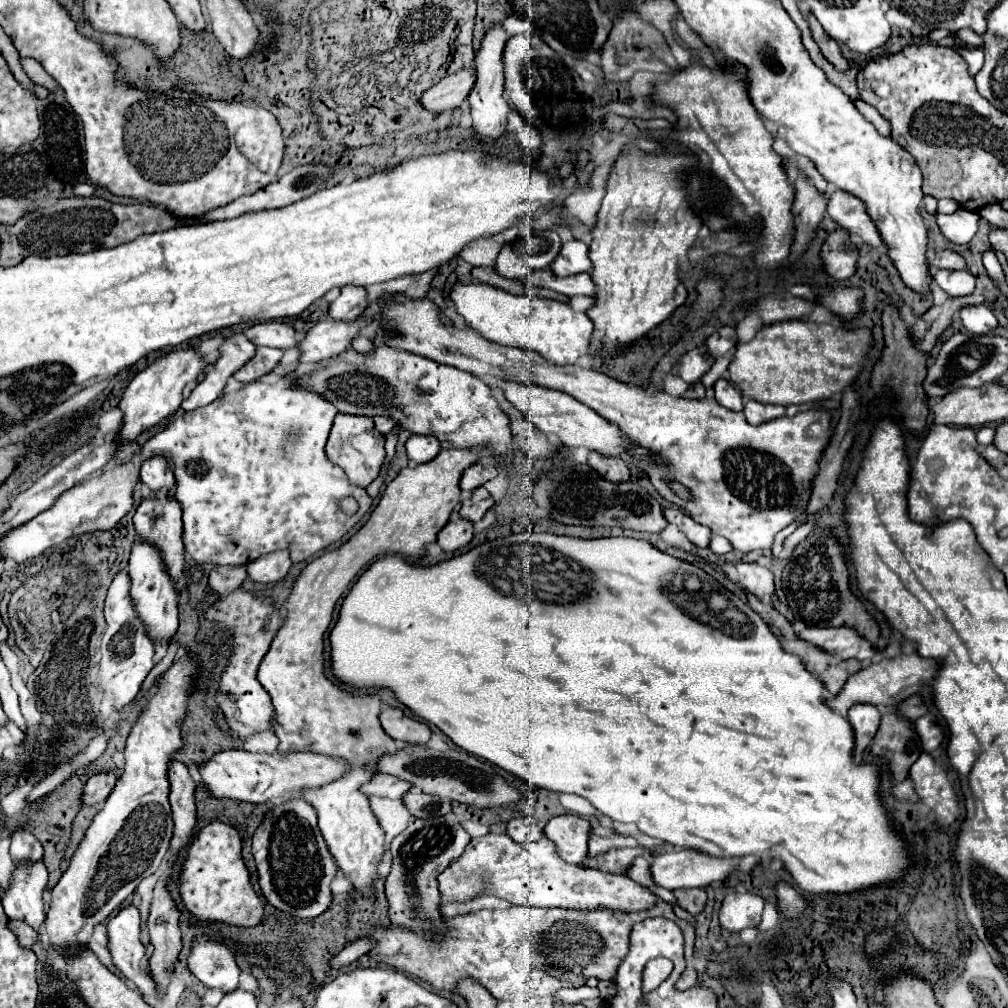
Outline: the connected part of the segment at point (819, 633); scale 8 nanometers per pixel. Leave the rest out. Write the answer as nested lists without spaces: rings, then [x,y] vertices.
[[[806,628],[798,634],[798,638],[816,644],[832,656],[840,656],[842,660],[856,658],[860,662],[870,662],[878,656],[870,642],[864,640],[854,628]]]

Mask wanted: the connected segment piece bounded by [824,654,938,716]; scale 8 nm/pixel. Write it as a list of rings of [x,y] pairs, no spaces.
[[[900,654],[892,660],[872,662],[870,666],[864,666],[860,672],[856,672],[856,676],[848,678],[848,684],[844,684],[844,688],[840,690],[840,696],[836,696],[836,700],[824,700],[824,704],[828,704],[828,708],[838,712],[840,716],[846,716],[848,708],[852,708],[852,704],[872,704],[872,706],[892,706],[894,708],[908,696],[916,694],[922,686],[930,684],[932,678],[936,676],[936,670],[938,668],[936,668],[934,660],[924,660],[918,654]]]

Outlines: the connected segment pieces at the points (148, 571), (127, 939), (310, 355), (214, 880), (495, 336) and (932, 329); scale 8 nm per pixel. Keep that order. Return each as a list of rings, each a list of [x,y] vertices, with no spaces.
[[[136,538],[134,546],[130,550],[128,572],[132,578],[132,592],[130,594],[132,594],[132,600],[136,604],[136,612],[146,626],[148,636],[152,640],[158,640],[158,638],[170,640],[170,636],[174,636],[174,632],[178,628],[178,608],[176,608],[178,590],[176,590],[172,576],[164,568],[164,558],[160,556],[160,548],[156,548],[148,540]]]
[[[134,906],[122,908],[110,922],[108,930],[108,950],[118,974],[132,982],[144,996],[156,996],[156,984],[146,972],[140,972],[140,960],[146,954],[146,948],[140,942],[140,912]]]
[[[368,318],[354,320],[350,324],[336,320],[322,320],[314,324],[302,342],[298,342],[300,362],[302,364],[318,364],[332,356],[338,356],[346,348],[350,348],[350,340],[368,324]]]
[[[210,822],[200,828],[188,844],[188,856],[178,876],[178,892],[184,908],[196,922],[222,922],[238,928],[254,928],[266,918],[264,902],[256,894],[250,872],[242,862],[242,844],[238,832],[224,822]]]
[[[456,282],[450,300],[456,304],[456,312],[466,324],[490,342],[520,346],[556,364],[574,364],[578,356],[588,354],[594,324],[584,312],[574,312],[566,302],[538,296],[516,296],[480,282]]]
[[[970,294],[964,298],[948,298],[942,306],[932,306],[912,326],[918,348],[924,350],[926,354],[930,354],[930,350],[934,348],[934,344],[938,342],[942,332],[952,324],[952,316],[960,308],[964,308],[964,304],[986,304],[986,306],[990,306],[984,296],[976,296],[976,294]]]

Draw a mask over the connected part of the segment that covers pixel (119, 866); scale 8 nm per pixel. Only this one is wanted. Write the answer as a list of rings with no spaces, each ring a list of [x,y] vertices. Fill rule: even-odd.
[[[188,656],[178,658],[160,680],[158,692],[152,696],[146,710],[138,718],[138,722],[132,726],[132,732],[128,736],[126,750],[124,750],[124,770],[116,782],[116,788],[106,798],[104,808],[96,814],[84,840],[80,842],[74,856],[70,858],[68,870],[62,874],[60,882],[52,890],[54,902],[46,918],[46,932],[52,944],[86,944],[88,936],[92,934],[92,926],[104,922],[136,890],[136,886],[146,876],[156,872],[162,858],[166,856],[168,844],[172,840],[172,828],[174,828],[172,812],[168,804],[170,786],[168,786],[166,770],[172,758],[172,752],[182,746],[180,722],[184,720],[186,700],[192,692],[192,676],[194,676],[194,662]]]

